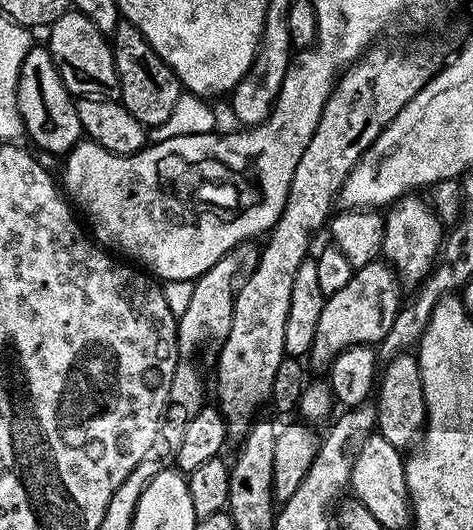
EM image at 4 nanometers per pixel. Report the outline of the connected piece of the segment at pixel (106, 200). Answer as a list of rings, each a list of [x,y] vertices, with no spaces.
[[[188,130],[185,136],[149,143],[141,152],[131,152],[128,156],[106,150],[93,140],[81,139],[71,153],[63,157],[63,191],[81,213],[88,212],[92,219],[91,231],[101,245],[121,248],[125,257],[141,260],[136,262],[161,281],[194,281],[229,251],[243,245],[243,240],[275,228],[284,213],[292,185],[292,182],[260,184],[260,176],[256,176],[252,168],[244,168],[244,156],[224,156],[224,148],[216,148],[216,156],[208,156],[208,152],[204,152],[206,142],[218,142],[221,138],[226,142],[240,140],[240,132],[236,130],[224,132],[223,136],[212,131],[216,130]]]

